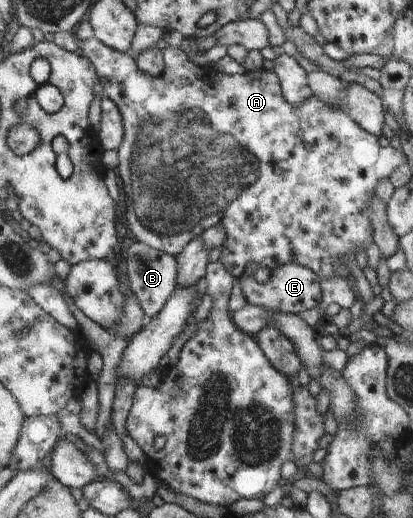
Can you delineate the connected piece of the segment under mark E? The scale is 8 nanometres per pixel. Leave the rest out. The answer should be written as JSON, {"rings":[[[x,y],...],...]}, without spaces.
{"rings":[[[289,262],[269,270],[269,276],[264,283],[258,283],[253,276],[238,277],[240,289],[246,303],[254,306],[264,307],[267,311],[285,312],[298,314],[304,309],[316,307],[321,299],[320,279],[306,267]]]}

